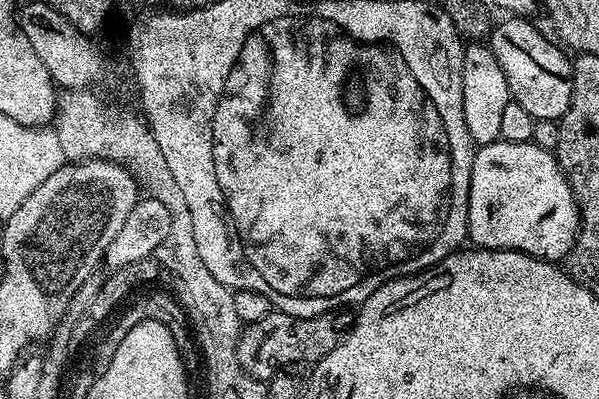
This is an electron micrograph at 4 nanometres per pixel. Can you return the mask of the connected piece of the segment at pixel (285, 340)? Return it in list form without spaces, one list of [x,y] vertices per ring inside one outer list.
[[[273,311],[266,319],[258,319],[258,323],[247,326],[241,332],[238,343],[238,359],[241,367],[252,377],[262,382],[281,372],[285,367],[292,367],[295,361],[321,361],[326,354],[334,351],[344,340],[352,327],[353,314],[340,313],[348,311],[329,311],[319,313],[317,317],[292,317],[289,313]]]

